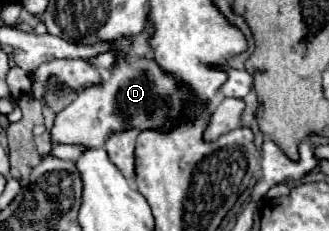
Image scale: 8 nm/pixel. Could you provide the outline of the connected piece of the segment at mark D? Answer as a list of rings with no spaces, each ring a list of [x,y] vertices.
[[[123,54],[99,84],[83,88],[77,98],[57,114],[55,126],[51,128],[51,140],[55,144],[89,144],[99,148],[105,146],[111,134],[127,128],[137,132],[147,128],[167,132],[175,128],[179,120],[195,120],[195,116],[189,114],[191,106],[207,110],[209,102],[193,100],[191,90],[185,84],[179,84],[175,76],[167,76],[153,58],[131,60],[129,54]]]

